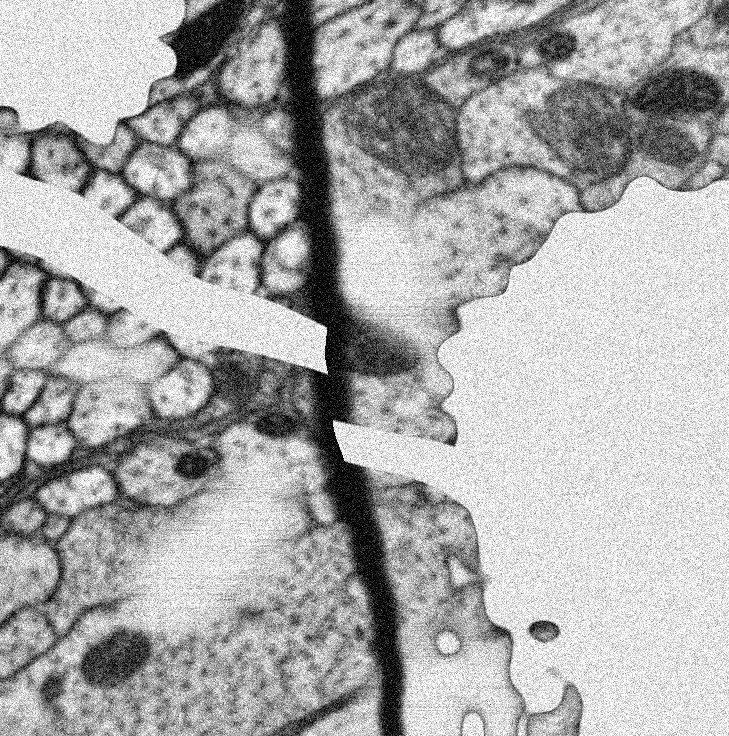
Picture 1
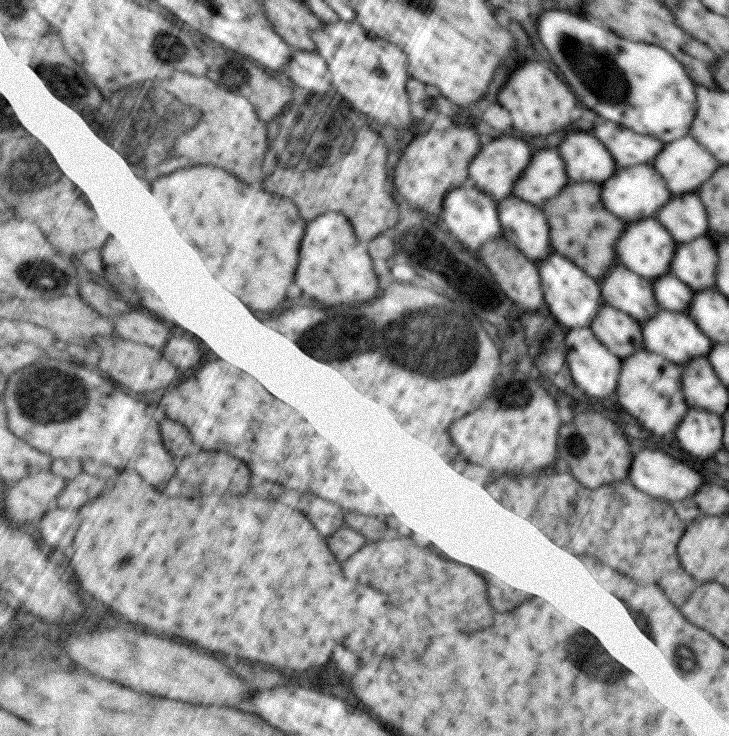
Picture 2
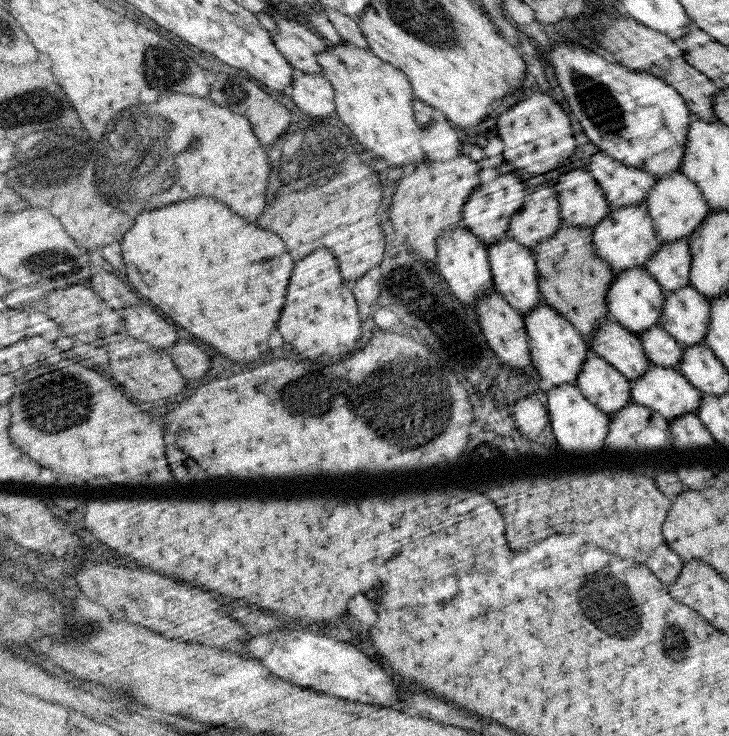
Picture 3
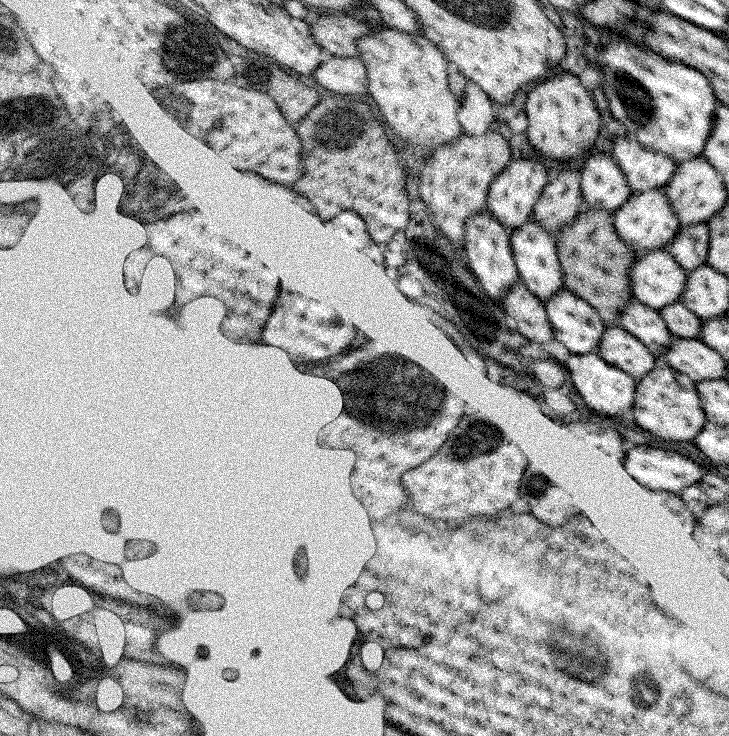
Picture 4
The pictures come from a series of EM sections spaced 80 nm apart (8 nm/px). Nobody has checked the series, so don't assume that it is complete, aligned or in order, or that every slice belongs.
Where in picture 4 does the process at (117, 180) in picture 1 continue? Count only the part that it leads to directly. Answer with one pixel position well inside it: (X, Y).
(689, 248)

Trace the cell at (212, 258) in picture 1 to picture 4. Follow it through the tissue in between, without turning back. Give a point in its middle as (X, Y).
(575, 324)

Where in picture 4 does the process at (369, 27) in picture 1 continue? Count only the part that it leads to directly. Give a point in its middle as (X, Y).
(407, 75)

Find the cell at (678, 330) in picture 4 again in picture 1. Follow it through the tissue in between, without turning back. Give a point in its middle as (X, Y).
(89, 326)

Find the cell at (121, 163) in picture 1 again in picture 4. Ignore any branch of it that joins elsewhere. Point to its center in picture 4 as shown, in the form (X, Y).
(695, 193)

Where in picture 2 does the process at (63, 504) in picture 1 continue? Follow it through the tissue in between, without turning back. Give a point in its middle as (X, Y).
(657, 474)

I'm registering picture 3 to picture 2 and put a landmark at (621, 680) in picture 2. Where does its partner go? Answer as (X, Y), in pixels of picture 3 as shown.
(633, 639)

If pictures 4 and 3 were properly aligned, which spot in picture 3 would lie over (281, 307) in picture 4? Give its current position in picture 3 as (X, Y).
(295, 302)

